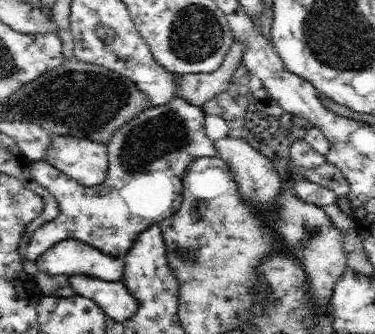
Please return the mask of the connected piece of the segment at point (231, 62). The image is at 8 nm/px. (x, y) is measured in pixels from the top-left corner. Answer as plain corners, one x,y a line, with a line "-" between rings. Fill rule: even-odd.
235,40
231,44
222,66
214,72
187,75
175,74
175,86
177,86
175,94
190,104
202,107
205,102
226,89
226,86
232,80
232,74
238,68
238,62
240,62
244,52
246,52
246,43

